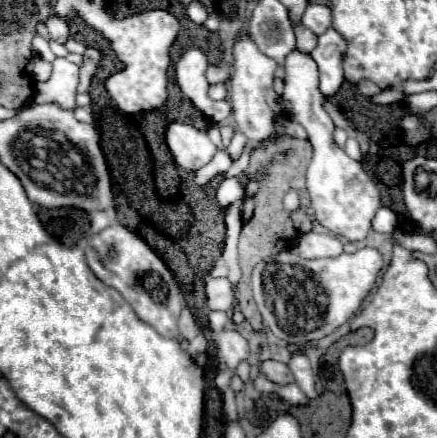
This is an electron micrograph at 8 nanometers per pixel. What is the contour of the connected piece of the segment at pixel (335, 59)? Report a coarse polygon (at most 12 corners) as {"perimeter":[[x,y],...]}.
{"perimeter":[[329,28],[311,52],[319,66],[321,94],[343,82],[345,38]]}

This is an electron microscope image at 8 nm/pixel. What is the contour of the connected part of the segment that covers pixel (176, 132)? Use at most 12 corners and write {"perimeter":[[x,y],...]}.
{"perimeter":[[169,124],[165,142],[177,168],[207,166],[217,146],[205,132]]}

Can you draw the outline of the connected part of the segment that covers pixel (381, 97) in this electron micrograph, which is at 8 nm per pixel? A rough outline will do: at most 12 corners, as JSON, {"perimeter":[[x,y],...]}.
{"perimeter":[[385,88],[371,100],[395,104],[405,98],[403,90]]}

